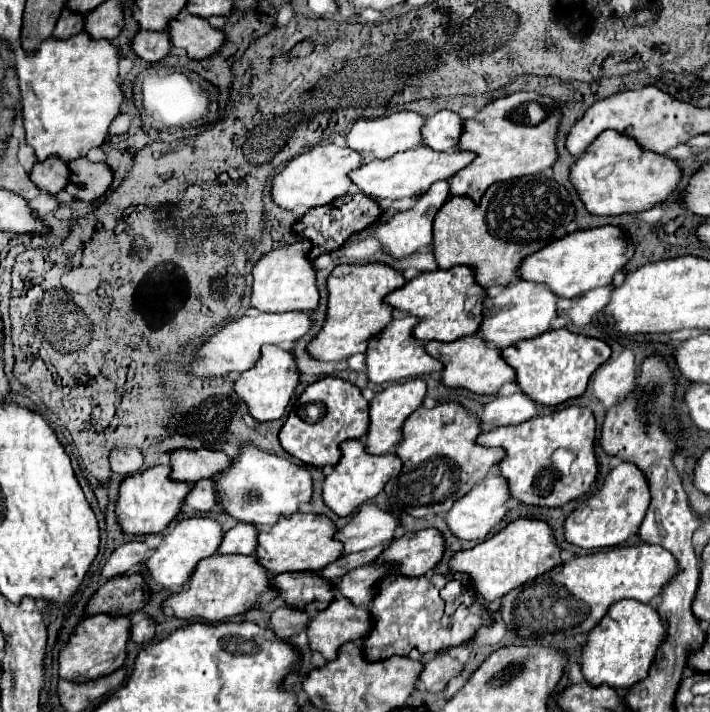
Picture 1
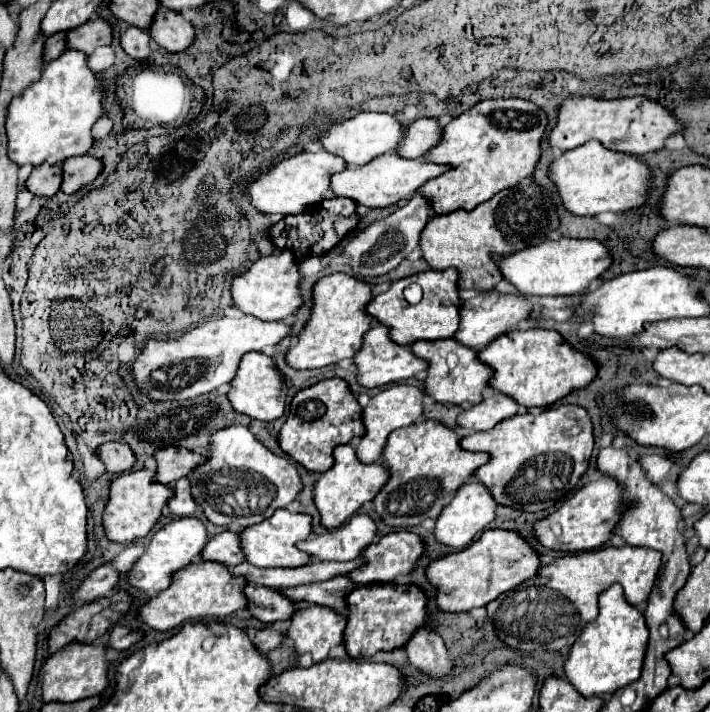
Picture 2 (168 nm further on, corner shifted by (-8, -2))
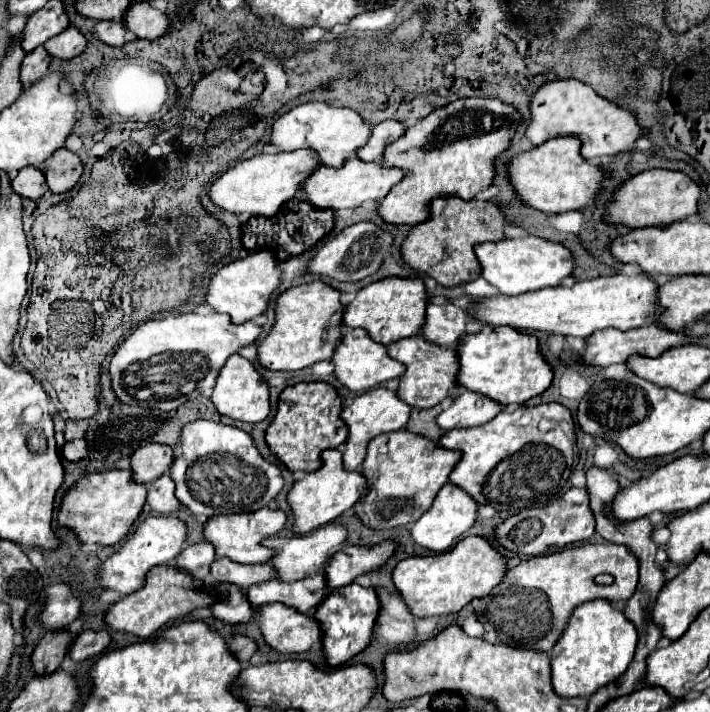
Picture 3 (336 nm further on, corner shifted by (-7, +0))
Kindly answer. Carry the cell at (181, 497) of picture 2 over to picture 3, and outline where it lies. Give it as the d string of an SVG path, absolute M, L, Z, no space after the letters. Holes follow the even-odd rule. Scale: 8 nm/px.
M163 473L159 479L145 485L147 487L147 505L157 513L171 513L179 509L179 501L175 497L175 483L169 473Z

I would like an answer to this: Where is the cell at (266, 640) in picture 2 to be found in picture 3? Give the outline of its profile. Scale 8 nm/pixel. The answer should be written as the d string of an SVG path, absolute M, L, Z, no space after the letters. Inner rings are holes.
M235 635L233 641L229 643L229 651L239 659L239 661L249 661L249 657L257 651L257 645L253 639L245 635Z

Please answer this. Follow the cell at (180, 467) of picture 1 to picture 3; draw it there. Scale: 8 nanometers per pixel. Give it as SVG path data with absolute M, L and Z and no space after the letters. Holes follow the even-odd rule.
M149 443L139 447L131 455L131 471L133 481L137 483L149 483L155 481L155 477L161 477L171 467L173 461L173 449L169 445Z

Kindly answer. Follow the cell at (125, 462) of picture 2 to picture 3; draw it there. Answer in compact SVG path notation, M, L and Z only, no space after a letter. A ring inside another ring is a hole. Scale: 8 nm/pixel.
M73 439L73 441L67 441L63 447L61 447L61 455L67 459L67 461L79 461L87 455L87 443L83 439Z

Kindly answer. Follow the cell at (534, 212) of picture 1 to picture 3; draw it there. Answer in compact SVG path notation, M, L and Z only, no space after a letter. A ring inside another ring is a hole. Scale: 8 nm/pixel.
M439 197L435 201L429 203L429 219L415 225L409 235L405 237L405 241L401 243L401 259L415 271L419 271L421 275L429 275L433 277L439 285L443 287L457 287L461 283L473 281L481 275L479 269L479 261L473 253L473 247L477 243L483 241L495 241L495 239L503 239L503 223L507 225L503 213L499 211L499 207L491 201L463 201L459 197Z

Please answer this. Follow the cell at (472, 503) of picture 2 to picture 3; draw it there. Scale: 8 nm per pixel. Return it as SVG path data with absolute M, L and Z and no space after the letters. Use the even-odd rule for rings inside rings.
M445 483L441 487L441 491L437 493L433 505L421 515L421 519L411 527L411 539L425 547L425 549L431 549L431 551L447 551L451 549L459 535L465 533L473 523L475 523L475 517L477 517L477 509L479 505L475 501L471 501L471 497L467 497L467 493L463 493L463 489L459 489L457 485L451 485L451 483Z

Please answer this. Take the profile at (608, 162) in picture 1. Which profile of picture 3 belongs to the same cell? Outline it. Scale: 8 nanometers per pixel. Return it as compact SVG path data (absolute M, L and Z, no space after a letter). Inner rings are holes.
M555 137L529 151L523 151L507 161L507 173L517 197L527 207L543 213L575 211L589 205L595 199L603 179L599 167L579 157L579 139L575 137Z

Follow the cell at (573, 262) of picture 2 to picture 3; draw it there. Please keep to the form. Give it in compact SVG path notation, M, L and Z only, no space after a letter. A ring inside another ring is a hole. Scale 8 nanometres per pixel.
M533 235L479 243L475 245L475 255L481 263L481 275L503 295L521 295L543 287L555 287L573 271L573 257L563 245Z

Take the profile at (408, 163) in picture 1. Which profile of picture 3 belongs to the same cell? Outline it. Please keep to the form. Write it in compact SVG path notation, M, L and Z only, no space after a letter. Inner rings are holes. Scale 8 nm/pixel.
M347 159L343 167L317 167L303 183L301 191L305 193L307 201L315 205L317 209L347 209L347 207L359 207L361 203L371 203L383 199L397 181L403 179L401 169L387 169L379 163L365 163L355 159Z

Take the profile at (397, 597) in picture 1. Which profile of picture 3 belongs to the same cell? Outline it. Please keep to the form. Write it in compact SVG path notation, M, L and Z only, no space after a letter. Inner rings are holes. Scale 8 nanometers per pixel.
M349 583L341 589L333 589L315 609L313 617L321 625L323 633L323 657L329 667L339 667L347 663L353 655L363 651L369 645L371 633L375 627L375 619L379 613L379 599L373 587L361 587L357 583Z

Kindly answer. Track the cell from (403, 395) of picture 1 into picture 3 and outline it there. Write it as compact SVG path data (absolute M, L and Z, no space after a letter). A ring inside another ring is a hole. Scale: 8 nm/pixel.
M385 387L369 389L367 393L355 397L353 403L341 411L341 419L349 427L349 435L347 435L345 449L343 449L345 471L359 471L361 463L363 463L363 453L367 449L367 443L381 433L391 433L391 431L403 429L409 421L409 413L411 413L411 407L403 405L399 401L399 397L395 397L395 391L389 391Z

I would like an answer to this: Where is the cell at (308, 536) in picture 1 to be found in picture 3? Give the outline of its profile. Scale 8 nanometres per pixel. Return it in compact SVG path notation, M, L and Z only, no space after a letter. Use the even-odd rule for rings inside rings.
M261 507L253 513L241 511L241 513L231 513L231 515L213 515L207 519L203 527L203 537L215 547L217 557L227 557L237 563L267 563L269 557L273 555L271 549L263 547L261 541L269 535L275 535L281 531L285 525L285 513L269 507Z

